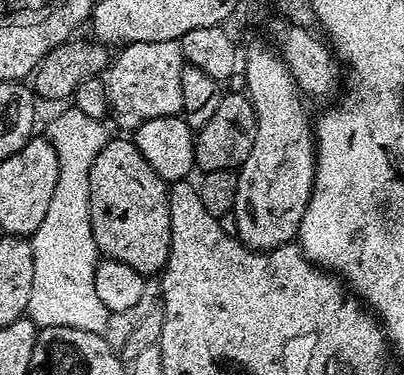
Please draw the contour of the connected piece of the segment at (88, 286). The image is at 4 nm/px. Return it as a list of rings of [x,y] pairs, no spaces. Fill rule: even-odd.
[[[71,106],[68,112],[53,117],[45,129],[53,150],[57,150],[59,169],[49,210],[41,226],[29,237],[33,250],[33,290],[29,290],[25,316],[39,328],[73,326],[102,334],[107,325],[109,313],[101,298],[97,298],[95,285],[95,268],[101,253],[93,238],[89,202],[89,170],[93,170],[93,158],[101,154],[109,139],[105,125],[103,120],[88,118]]]

